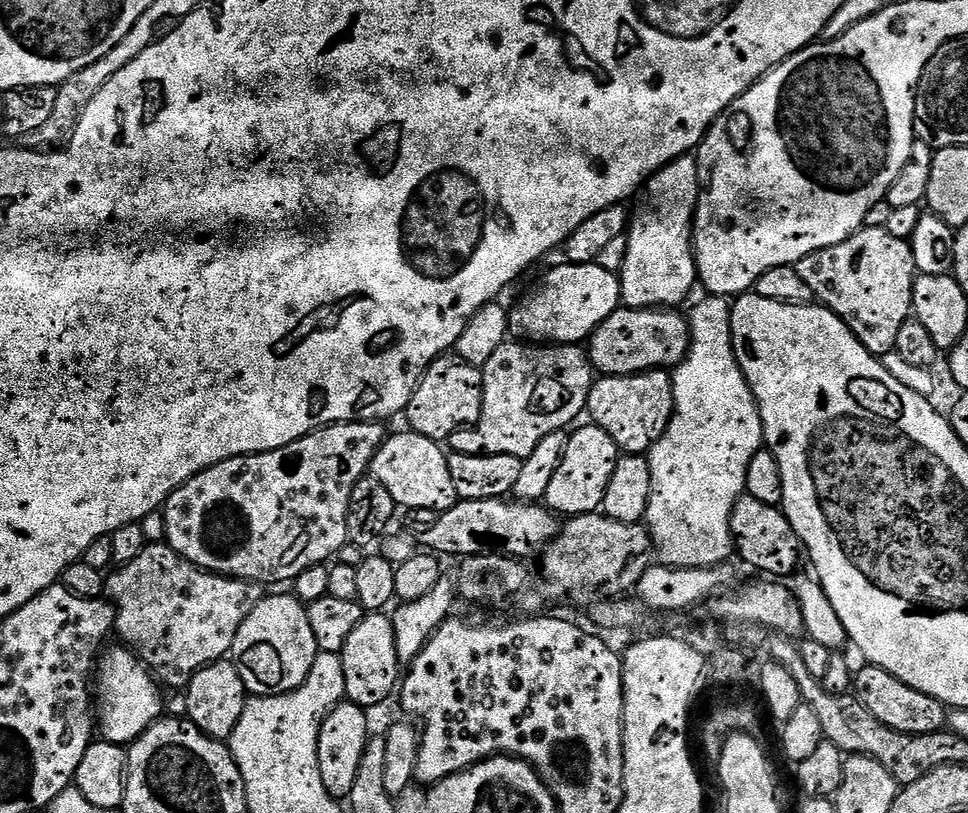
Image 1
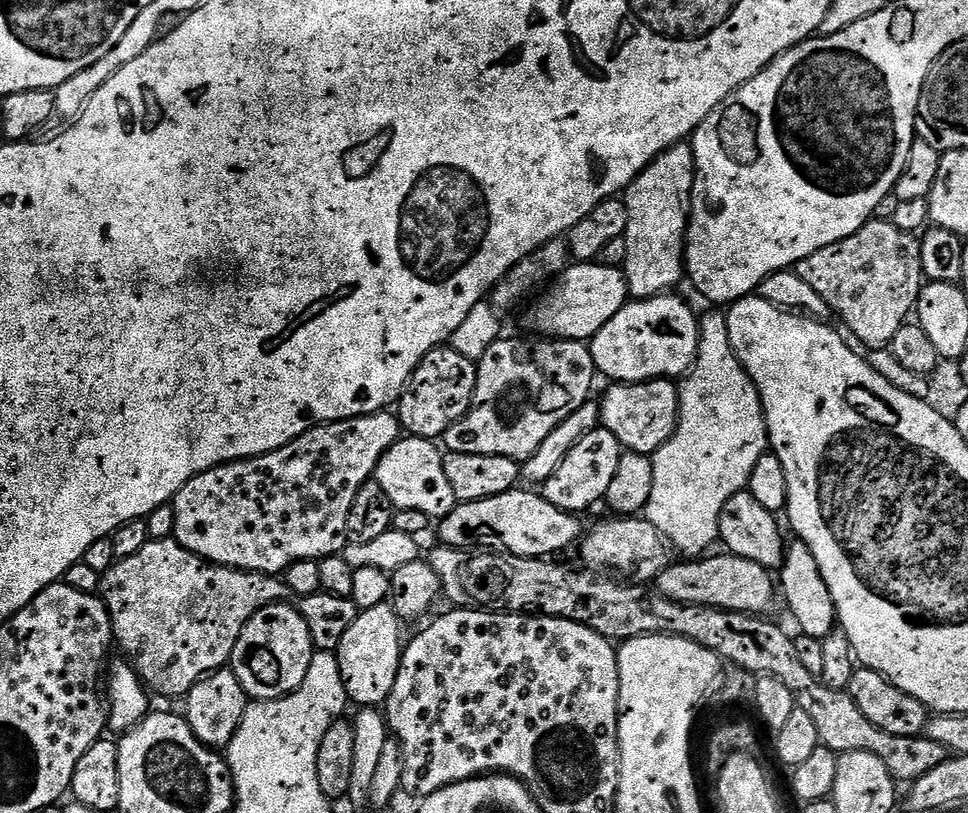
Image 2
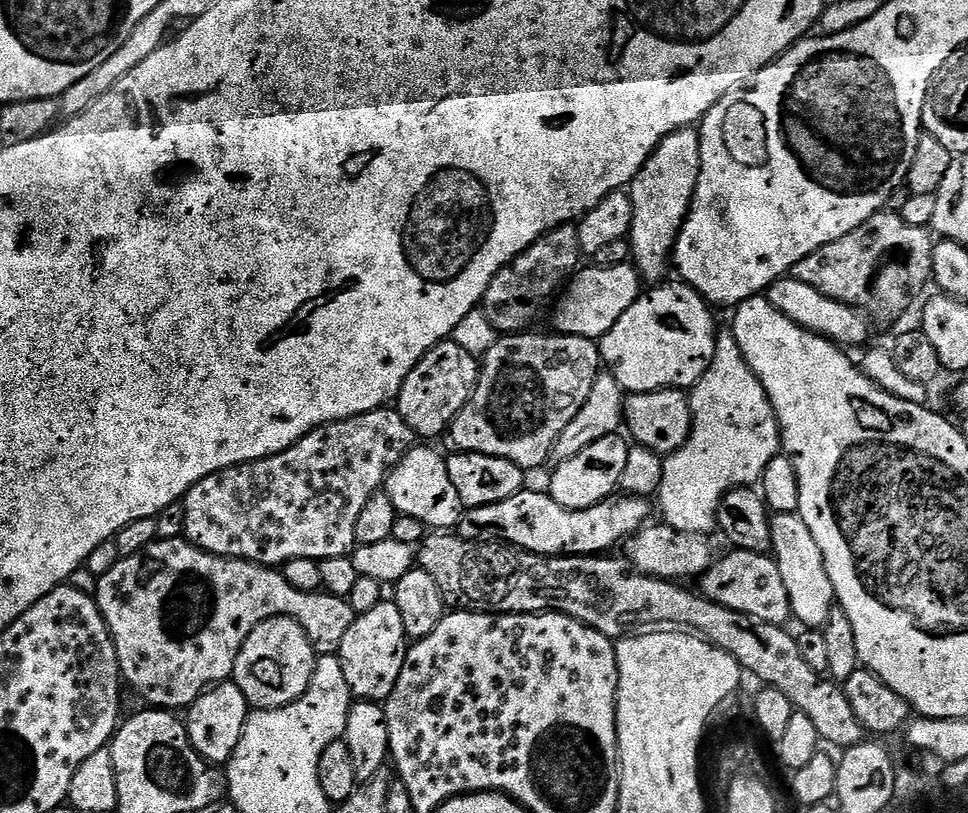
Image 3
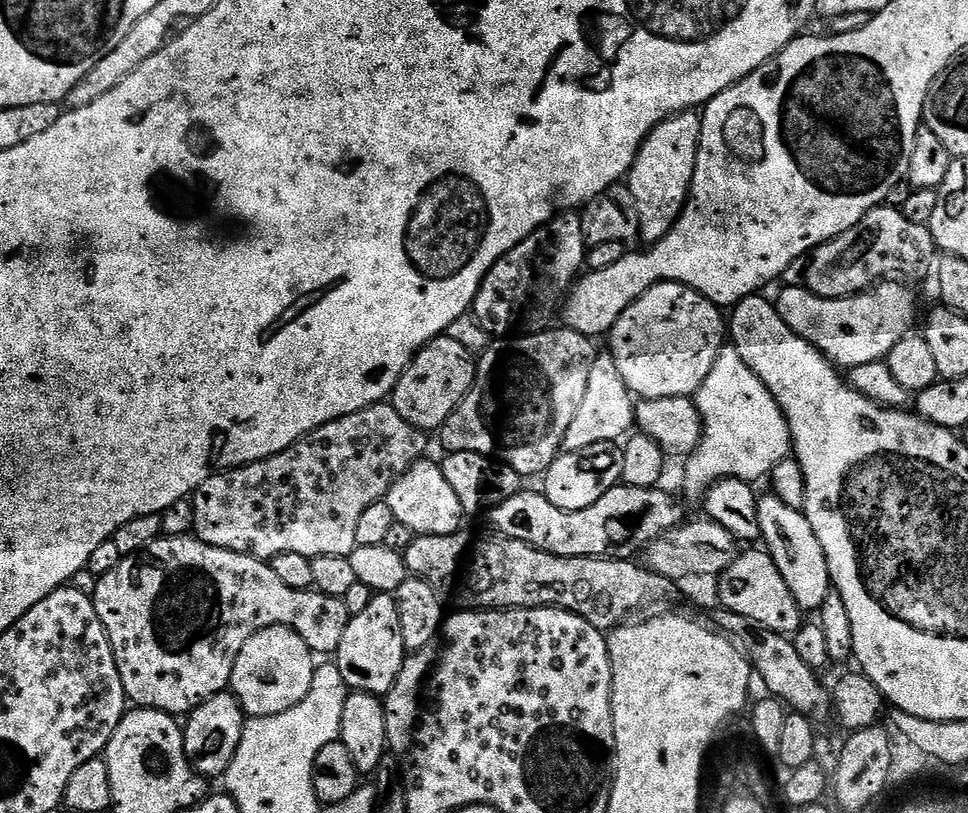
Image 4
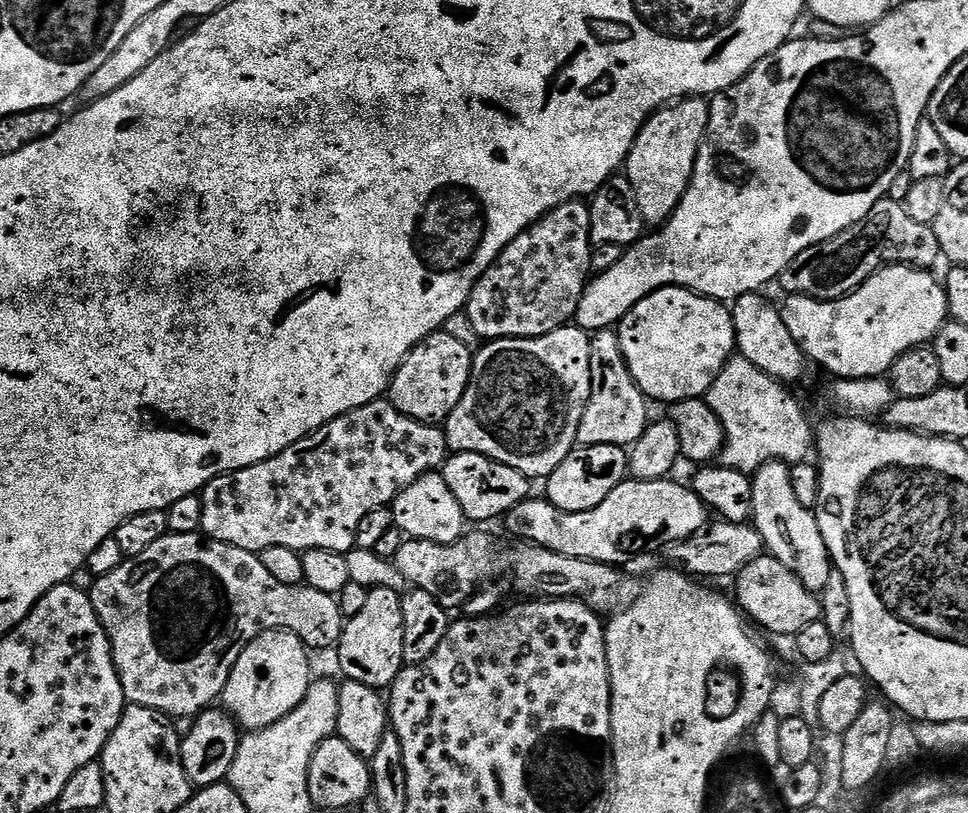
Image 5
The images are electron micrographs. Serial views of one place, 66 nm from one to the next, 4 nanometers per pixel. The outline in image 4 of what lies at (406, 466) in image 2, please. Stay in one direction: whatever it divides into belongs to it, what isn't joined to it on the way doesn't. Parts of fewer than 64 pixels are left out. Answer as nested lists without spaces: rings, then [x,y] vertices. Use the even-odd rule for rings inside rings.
[[[425,458],[413,464],[412,469],[401,476],[388,491],[386,503],[394,510],[398,524],[406,526],[416,536],[454,536],[461,531],[460,523],[466,520],[466,513],[458,502],[458,494],[446,482],[446,474],[439,463],[431,464]]]

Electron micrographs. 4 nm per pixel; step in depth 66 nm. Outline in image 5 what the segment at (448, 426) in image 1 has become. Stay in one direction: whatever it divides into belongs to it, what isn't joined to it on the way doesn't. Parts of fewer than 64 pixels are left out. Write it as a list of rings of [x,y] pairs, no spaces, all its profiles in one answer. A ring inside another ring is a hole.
[[[446,331],[434,332],[404,359],[388,387],[387,399],[399,412],[418,422],[443,425],[466,394],[472,377],[473,359],[473,349],[462,346],[462,342],[450,338]]]

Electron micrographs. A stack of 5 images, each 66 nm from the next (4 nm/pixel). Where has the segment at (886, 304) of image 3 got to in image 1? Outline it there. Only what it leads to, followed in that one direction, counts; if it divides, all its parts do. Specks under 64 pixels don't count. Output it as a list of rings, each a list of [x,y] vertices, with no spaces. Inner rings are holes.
[[[863,227],[838,246],[806,254],[794,267],[813,297],[846,322],[869,354],[883,358],[896,351],[898,330],[913,315],[912,295],[918,275],[909,241],[894,238],[887,228]]]

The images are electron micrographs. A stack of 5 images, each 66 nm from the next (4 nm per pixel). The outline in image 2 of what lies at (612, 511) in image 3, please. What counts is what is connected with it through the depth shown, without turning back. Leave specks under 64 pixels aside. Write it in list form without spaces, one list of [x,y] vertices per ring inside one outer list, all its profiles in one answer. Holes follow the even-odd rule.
[[[517,486],[494,498],[457,503],[456,509],[439,521],[439,543],[443,547],[457,548],[463,552],[491,550],[509,556],[552,558],[557,555],[555,552],[564,552],[581,539],[579,515],[563,512],[539,491],[523,492],[522,489]]]

